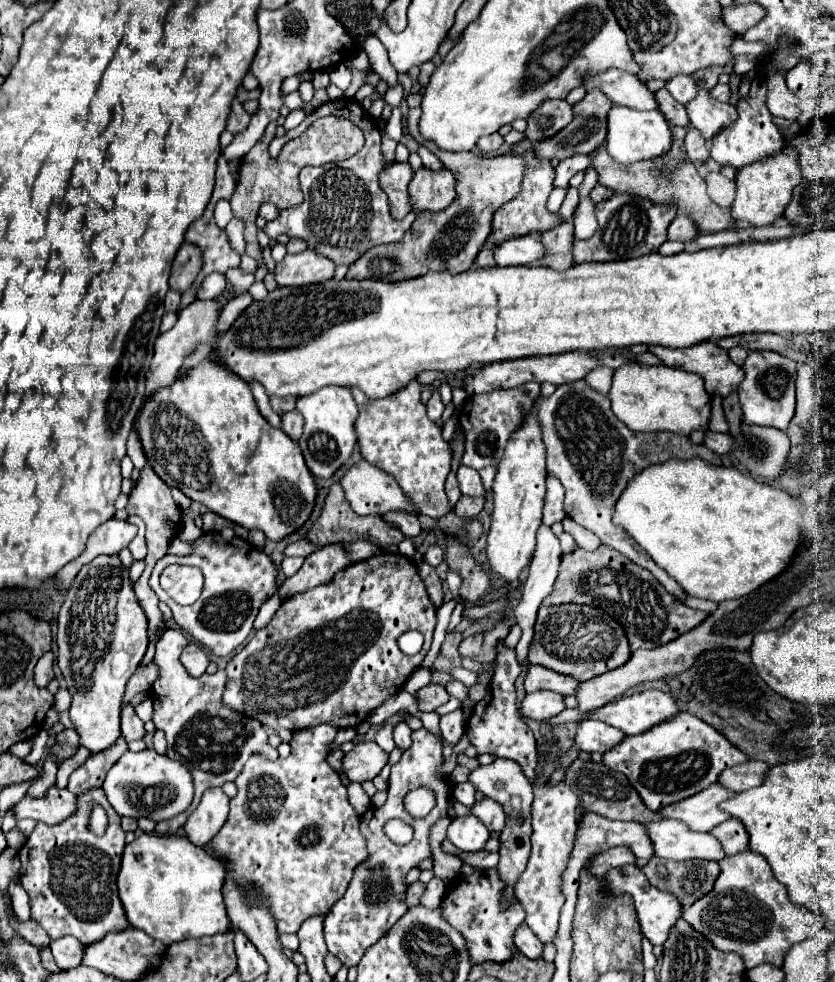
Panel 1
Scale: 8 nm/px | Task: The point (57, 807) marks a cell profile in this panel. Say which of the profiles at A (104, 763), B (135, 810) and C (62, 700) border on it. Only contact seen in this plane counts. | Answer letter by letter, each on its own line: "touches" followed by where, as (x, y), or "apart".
A: touches (71, 792)
B: apart
C: apart

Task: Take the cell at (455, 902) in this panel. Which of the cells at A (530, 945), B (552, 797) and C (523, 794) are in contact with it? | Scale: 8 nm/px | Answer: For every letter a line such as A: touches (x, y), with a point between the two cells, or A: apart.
A: touches (513, 935)
B: touches (522, 907)
C: touches (503, 882)

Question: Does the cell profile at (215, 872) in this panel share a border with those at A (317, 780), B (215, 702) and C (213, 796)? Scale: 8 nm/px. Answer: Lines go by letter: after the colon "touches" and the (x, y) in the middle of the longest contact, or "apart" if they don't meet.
A: touches (222, 862)
B: touches (164, 834)
C: touches (193, 843)

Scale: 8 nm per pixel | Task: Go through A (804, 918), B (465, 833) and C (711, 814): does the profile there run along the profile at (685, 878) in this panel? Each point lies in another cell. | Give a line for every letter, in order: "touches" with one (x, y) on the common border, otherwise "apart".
A: touches (709, 891)
B: apart
C: apart

